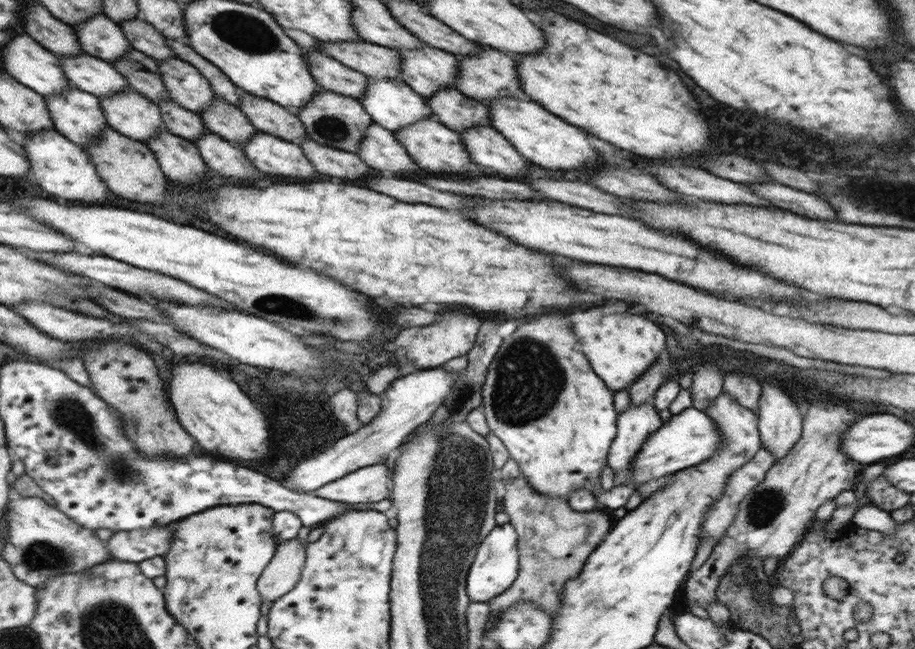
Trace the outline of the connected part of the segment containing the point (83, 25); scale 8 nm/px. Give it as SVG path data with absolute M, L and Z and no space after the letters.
M103 12L80 21L74 29L83 52L109 63L118 60L132 47L119 23L109 19Z

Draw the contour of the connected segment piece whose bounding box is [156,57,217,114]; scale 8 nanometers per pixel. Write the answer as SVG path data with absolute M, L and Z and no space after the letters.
M178 57L156 61L169 99L186 110L201 114L217 98L207 78Z

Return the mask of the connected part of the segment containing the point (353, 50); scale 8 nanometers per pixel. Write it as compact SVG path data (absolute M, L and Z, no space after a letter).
M318 41L322 52L367 77L399 78L399 54L370 41Z

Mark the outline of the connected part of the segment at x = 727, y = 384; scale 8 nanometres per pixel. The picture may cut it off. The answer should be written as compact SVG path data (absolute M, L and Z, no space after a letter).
M727 372L723 377L723 390L726 391L734 402L746 406L752 411L758 406L760 398L760 384L754 376L744 372Z

